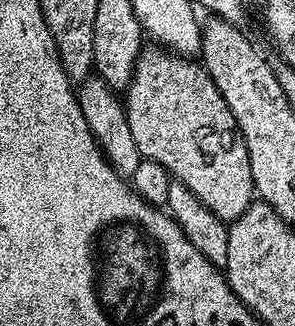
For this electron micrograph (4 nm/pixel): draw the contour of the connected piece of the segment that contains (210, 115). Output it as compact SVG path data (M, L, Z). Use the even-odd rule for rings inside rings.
M146 47L138 54L130 86L124 90L132 139L136 139L142 158L160 163L212 215L227 223L235 221L256 197L248 147L238 135L236 119L205 67L165 48L150 48L154 49Z

